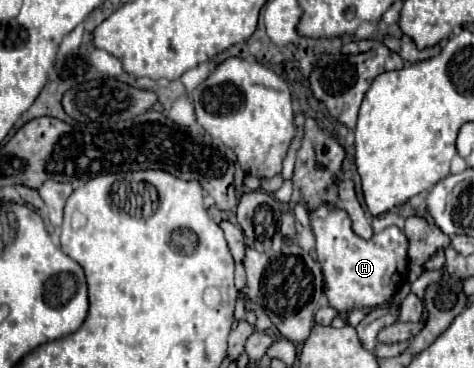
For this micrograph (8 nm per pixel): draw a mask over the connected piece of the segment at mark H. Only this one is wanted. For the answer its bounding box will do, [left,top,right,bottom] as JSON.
[310,207,408,313]

